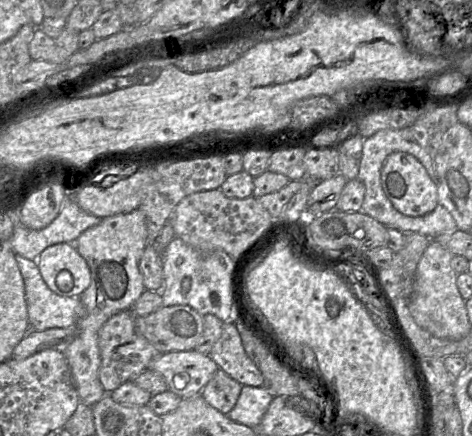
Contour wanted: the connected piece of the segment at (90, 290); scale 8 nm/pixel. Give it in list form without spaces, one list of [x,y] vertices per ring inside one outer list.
[[[139,209],[103,218],[99,224],[83,231],[75,242],[78,253],[89,266],[91,283],[79,296],[85,314],[77,322],[77,335],[65,349],[64,355],[79,399],[88,406],[93,406],[106,395],[99,380],[99,330],[116,313],[130,310],[144,292],[138,263],[148,244],[146,217]]]

